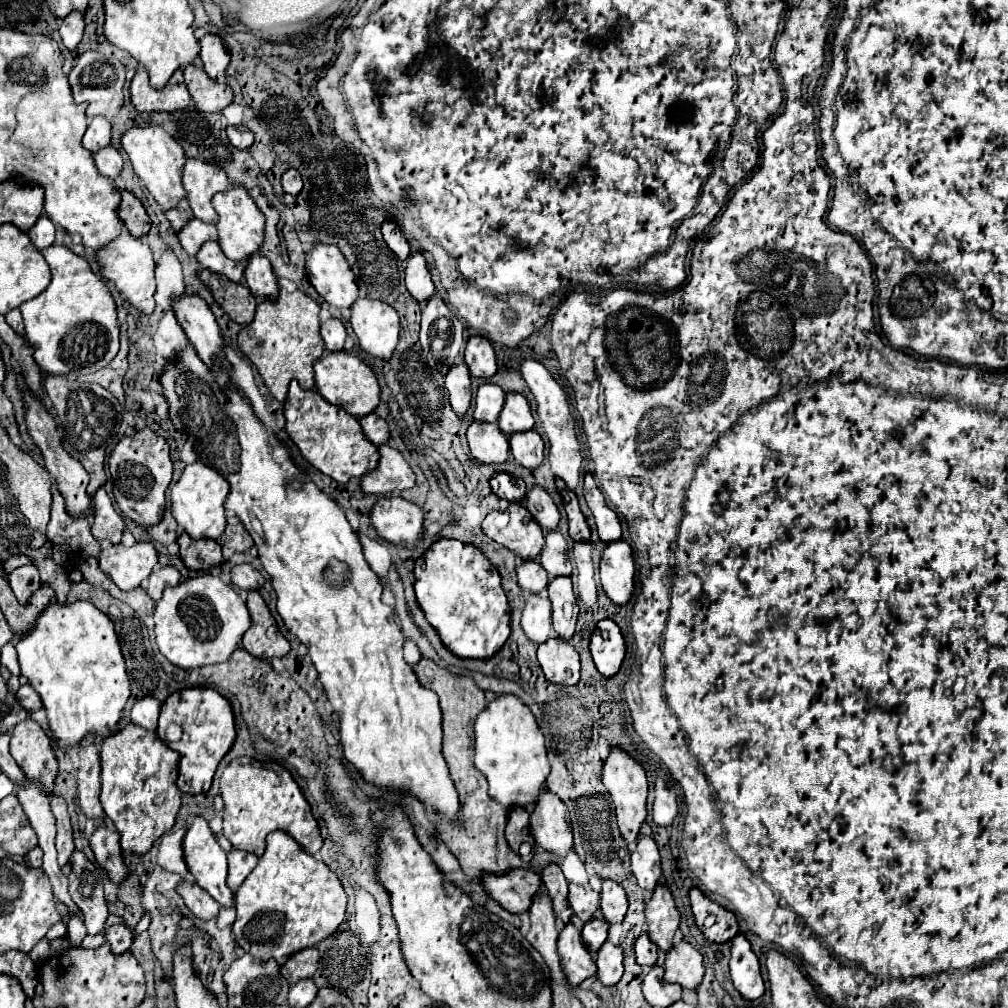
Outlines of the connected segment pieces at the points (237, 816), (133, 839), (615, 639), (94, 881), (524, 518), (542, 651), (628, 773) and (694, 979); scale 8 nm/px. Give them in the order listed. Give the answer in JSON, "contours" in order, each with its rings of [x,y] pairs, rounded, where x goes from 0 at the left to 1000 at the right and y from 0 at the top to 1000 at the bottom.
{"contours":[[[[237,751],[227,757],[219,769],[221,791],[221,828],[233,842],[241,842],[255,850],[263,844],[263,830],[269,824],[283,824],[289,828],[307,848],[313,848],[318,838],[316,818],[309,807],[305,793],[289,767],[275,755],[255,755],[249,751]]],[[[132,717],[108,729],[100,737],[100,799],[104,809],[112,814],[114,822],[120,828],[120,842],[132,844],[136,848],[144,848],[152,834],[166,826],[172,816],[174,809],[180,801],[180,785],[176,783],[174,775],[178,769],[178,749],[176,745],[168,743],[152,725],[144,725]]],[[[598,614],[592,618],[586,630],[584,646],[598,672],[606,672],[614,666],[620,652],[620,636],[610,616]]],[[[80,844],[70,850],[72,864],[68,868],[68,888],[82,904],[82,914],[88,928],[96,928],[104,922],[104,912],[108,908],[102,890],[102,876],[98,862],[86,854]]],[[[507,499],[501,509],[487,507],[479,515],[477,525],[485,535],[519,555],[531,555],[541,539],[537,521],[529,515],[529,511],[525,511],[519,499]]],[[[557,632],[543,634],[535,640],[533,654],[547,678],[570,680],[574,676],[574,648],[564,636]]],[[[608,741],[604,753],[598,759],[598,779],[604,785],[604,789],[608,791],[606,795],[608,795],[610,805],[612,805],[612,816],[614,816],[618,832],[622,836],[630,836],[634,830],[636,818],[642,811],[642,787],[644,787],[644,783],[642,783],[642,771],[640,771],[638,761],[630,753],[626,753],[620,745],[616,745],[614,741]]],[[[674,936],[662,945],[660,973],[674,975],[678,981],[691,981],[699,967],[697,949],[684,936]]]]}

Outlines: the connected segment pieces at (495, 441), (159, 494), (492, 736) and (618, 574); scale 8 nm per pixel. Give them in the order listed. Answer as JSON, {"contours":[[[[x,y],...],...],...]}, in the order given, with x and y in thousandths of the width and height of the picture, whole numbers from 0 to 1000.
{"contours":[[[[469,418],[463,426],[463,438],[467,451],[477,459],[501,459],[505,453],[503,432],[497,432],[493,420]]],[[[150,426],[134,428],[130,434],[122,434],[108,453],[108,469],[112,475],[112,491],[124,513],[136,521],[156,521],[162,515],[164,507],[164,485],[170,479],[170,453],[168,441],[162,434]]],[[[509,689],[491,691],[471,715],[471,761],[485,777],[485,791],[497,797],[503,805],[511,801],[529,801],[541,783],[541,773],[547,767],[543,755],[541,733],[535,719],[521,697]]],[[[620,537],[604,539],[596,551],[596,578],[604,594],[612,600],[620,600],[628,588],[628,551],[626,543]]]]}

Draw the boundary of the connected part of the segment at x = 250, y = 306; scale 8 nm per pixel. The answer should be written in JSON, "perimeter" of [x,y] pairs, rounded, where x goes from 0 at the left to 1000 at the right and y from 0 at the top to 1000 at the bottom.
{"perimeter":[[[197,269],[197,275],[207,283],[213,299],[221,305],[221,309],[237,322],[247,322],[253,314],[255,297],[243,283],[229,281],[227,277],[211,271],[211,269]]]}

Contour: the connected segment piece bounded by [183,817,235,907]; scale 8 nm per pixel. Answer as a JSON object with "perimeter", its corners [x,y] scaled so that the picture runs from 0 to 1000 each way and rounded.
{"perimeter":[[[193,811],[189,814],[184,834],[182,834],[182,844],[184,844],[184,854],[188,858],[188,864],[193,870],[195,878],[199,882],[203,882],[219,900],[233,900],[233,886],[225,880],[225,848],[217,840],[215,832],[211,830],[211,826],[201,811]]]}

